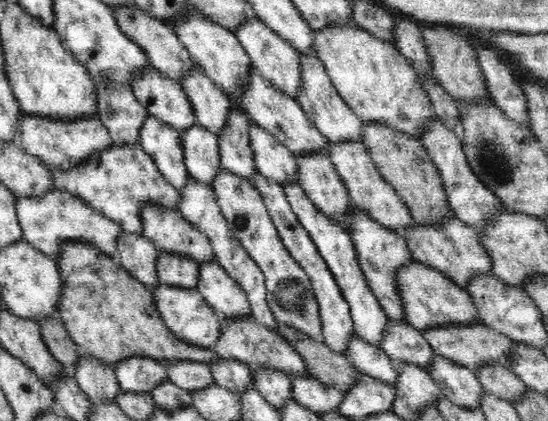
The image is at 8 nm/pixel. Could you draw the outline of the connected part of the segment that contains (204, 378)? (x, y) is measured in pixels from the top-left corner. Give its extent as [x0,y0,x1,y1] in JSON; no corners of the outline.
[163,359,217,393]

